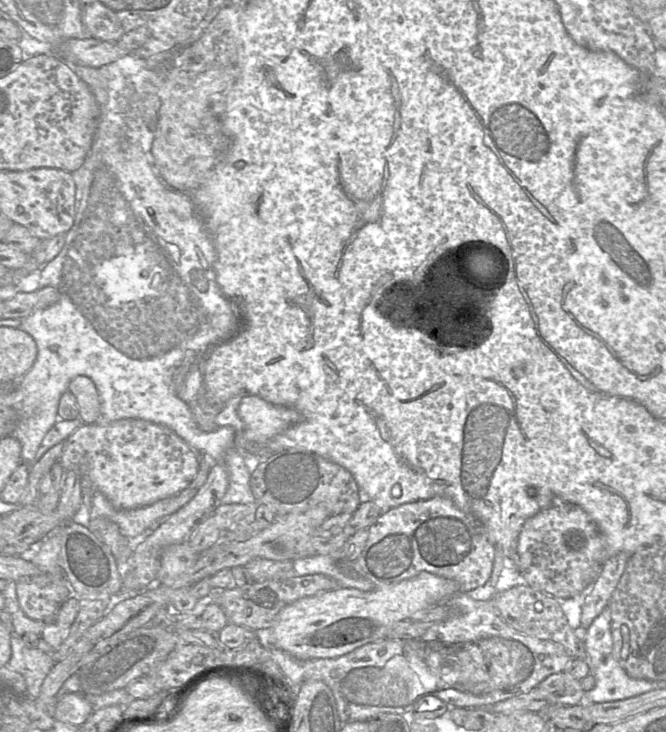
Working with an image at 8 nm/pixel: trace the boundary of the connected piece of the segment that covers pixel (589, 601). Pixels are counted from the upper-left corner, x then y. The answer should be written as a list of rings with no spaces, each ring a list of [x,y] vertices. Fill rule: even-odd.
[[[620,551],[604,562],[598,577],[584,595],[581,626],[587,629],[609,604],[630,556],[631,553]]]

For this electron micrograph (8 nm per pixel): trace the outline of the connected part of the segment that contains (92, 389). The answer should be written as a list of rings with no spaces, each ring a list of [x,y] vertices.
[[[79,375],[71,380],[69,390],[77,399],[80,419],[85,424],[99,422],[101,407],[95,383],[89,377]]]

